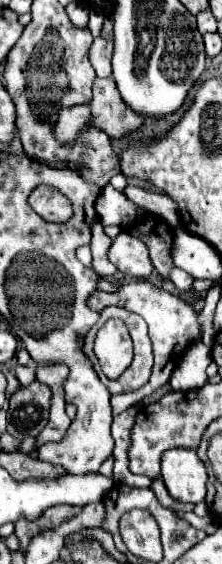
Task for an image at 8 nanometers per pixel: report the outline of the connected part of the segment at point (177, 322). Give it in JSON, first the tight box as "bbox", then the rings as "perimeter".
{"bbox":[87,281,199,415],"perimeter":[[[135,281],[129,285],[121,285],[119,291],[115,293],[103,293],[103,291],[95,291],[89,299],[87,305],[95,311],[101,311],[109,305],[117,305],[117,307],[125,307],[129,313],[137,313],[147,321],[148,334],[153,343],[153,355],[155,355],[155,365],[153,365],[153,373],[149,377],[149,381],[137,389],[137,391],[127,391],[127,393],[117,393],[111,395],[111,409],[113,415],[123,413],[125,409],[137,405],[143,397],[151,395],[157,387],[165,385],[179,361],[179,357],[185,353],[185,349],[199,339],[199,323],[197,323],[197,313],[191,309],[189,303],[181,301],[177,295],[167,293],[165,289],[153,287],[149,281]]]}

